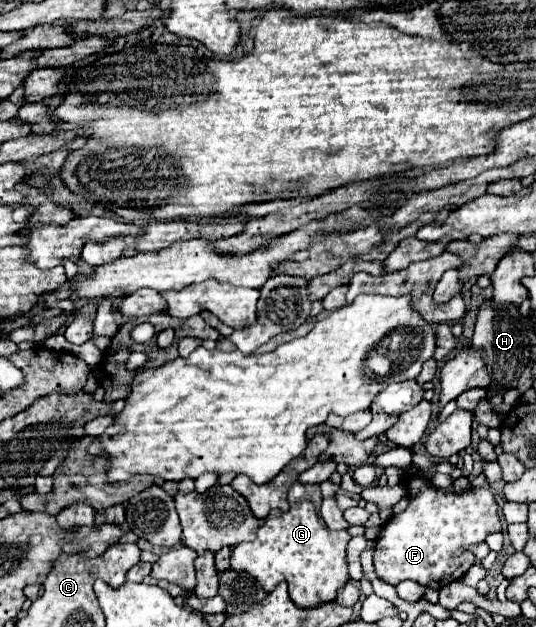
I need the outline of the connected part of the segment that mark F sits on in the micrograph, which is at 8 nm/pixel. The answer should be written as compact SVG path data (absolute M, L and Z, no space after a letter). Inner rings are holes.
M408 475L404 485L412 499L406 511L392 515L382 525L374 547L376 573L390 585L412 579L424 587L440 589L464 577L464 573L474 565L474 555L468 551L472 543L480 543L490 533L500 531L494 493L490 489L472 489L460 495L446 493L442 489L434 489L430 481L418 475ZM460 547L466 551L460 557L454 557L452 553Z

